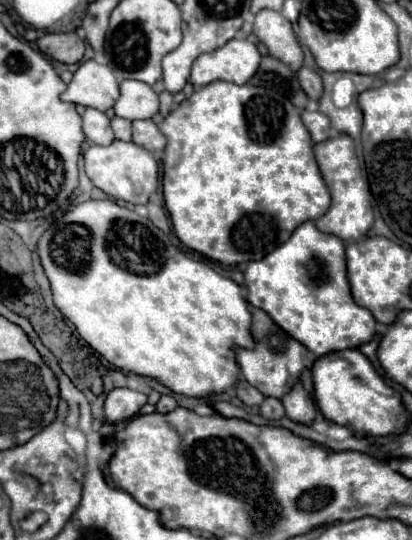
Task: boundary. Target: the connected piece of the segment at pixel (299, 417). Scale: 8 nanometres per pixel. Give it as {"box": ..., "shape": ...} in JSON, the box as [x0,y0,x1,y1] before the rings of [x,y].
{"box":[282,383,316,425],"shape":[[[296,383],[294,389],[282,397],[282,405],[286,409],[286,417],[292,419],[294,423],[310,425],[316,419],[316,405],[304,391],[302,383]]]}

